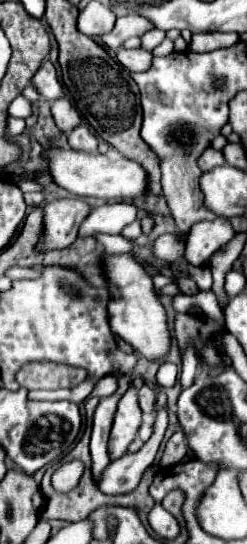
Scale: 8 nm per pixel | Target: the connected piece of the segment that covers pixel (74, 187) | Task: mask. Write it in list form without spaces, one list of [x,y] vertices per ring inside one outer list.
[[[50,147],[42,153],[42,159],[46,161],[46,169],[54,183],[62,189],[66,189],[72,195],[78,197],[96,197],[96,199],[134,199],[140,195],[148,195],[146,191],[146,171],[124,157],[108,159],[102,153],[84,153],[74,149],[60,149]]]

